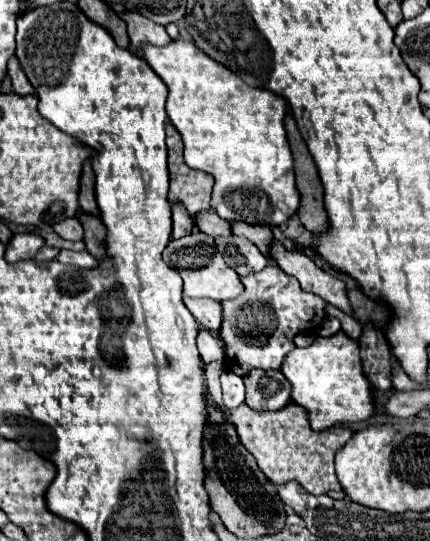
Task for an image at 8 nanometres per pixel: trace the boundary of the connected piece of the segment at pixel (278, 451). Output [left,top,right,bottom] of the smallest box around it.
[230,402,354,496]

